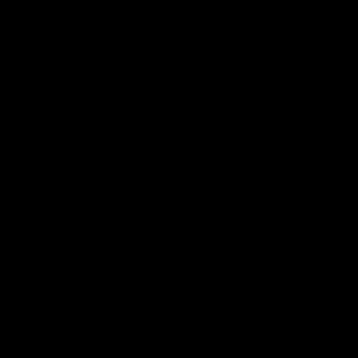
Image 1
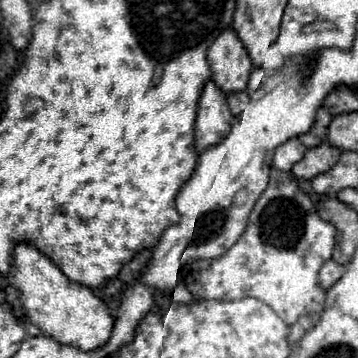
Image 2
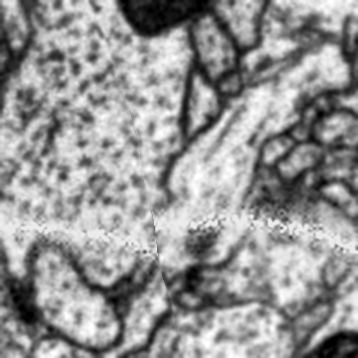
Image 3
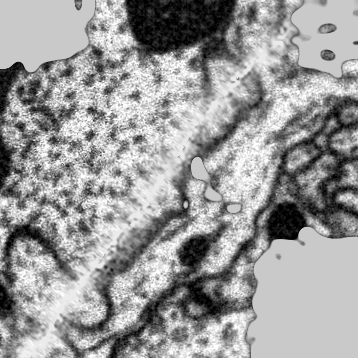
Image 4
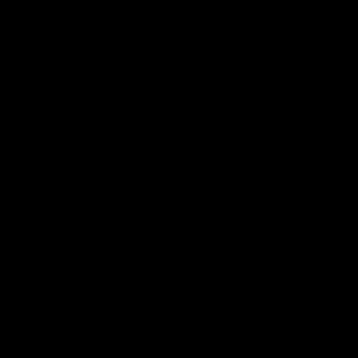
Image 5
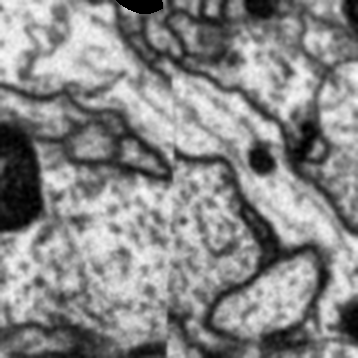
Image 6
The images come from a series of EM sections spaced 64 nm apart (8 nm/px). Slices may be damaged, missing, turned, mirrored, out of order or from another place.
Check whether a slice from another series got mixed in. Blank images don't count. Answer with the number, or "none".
none

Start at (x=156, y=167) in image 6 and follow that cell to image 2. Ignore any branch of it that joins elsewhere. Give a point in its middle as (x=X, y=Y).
(x=213, y=125)

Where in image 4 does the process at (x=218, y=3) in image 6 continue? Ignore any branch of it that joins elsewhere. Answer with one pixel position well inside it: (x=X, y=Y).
(x=356, y=203)

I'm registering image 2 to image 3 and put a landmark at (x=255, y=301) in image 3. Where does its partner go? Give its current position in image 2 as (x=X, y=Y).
(x=253, y=301)

